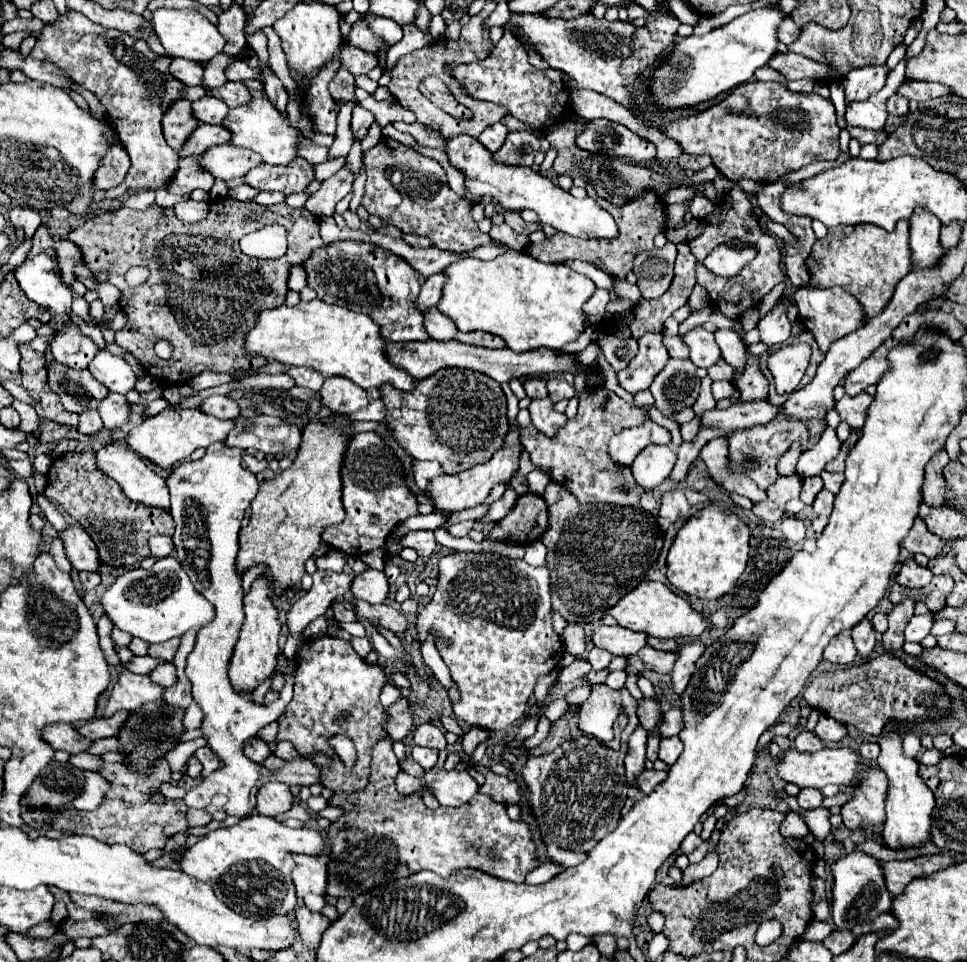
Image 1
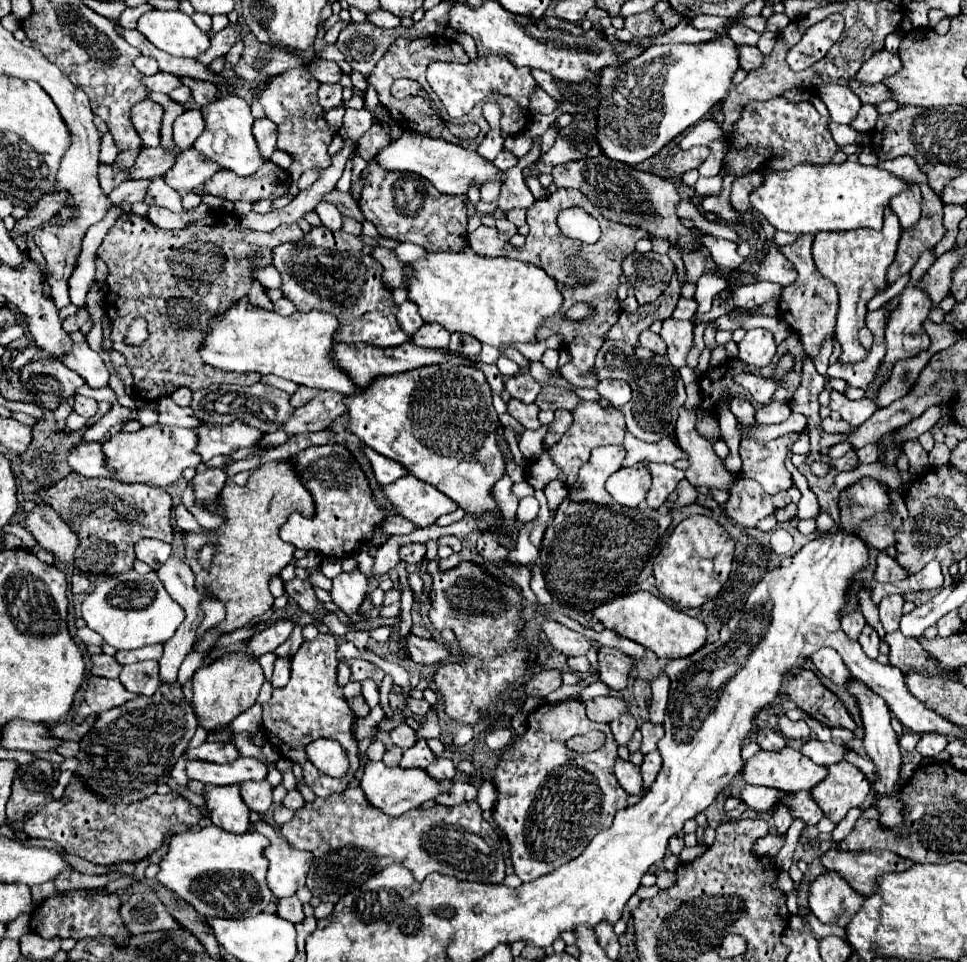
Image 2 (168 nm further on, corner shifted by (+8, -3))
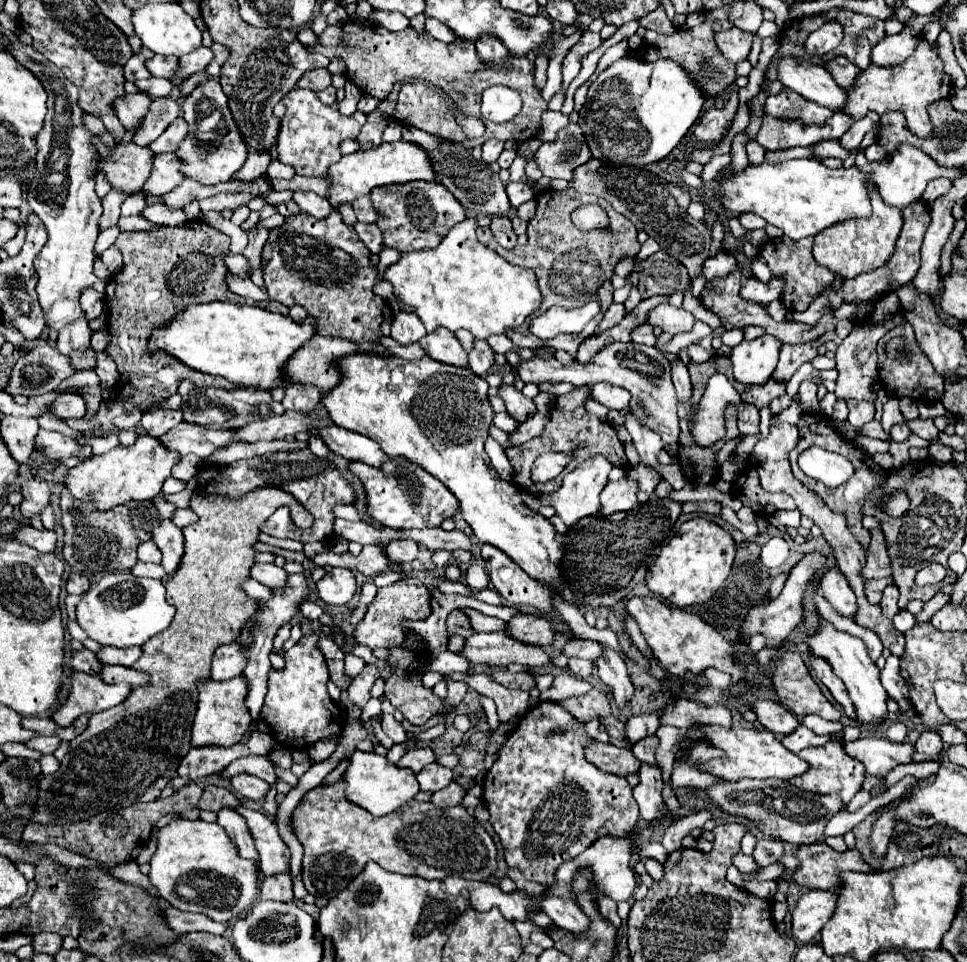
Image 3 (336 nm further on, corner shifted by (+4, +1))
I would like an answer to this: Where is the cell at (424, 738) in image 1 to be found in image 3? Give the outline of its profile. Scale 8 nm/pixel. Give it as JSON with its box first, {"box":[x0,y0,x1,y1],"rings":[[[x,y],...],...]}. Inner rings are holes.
{"box":[382,715,406,743],"rings":[[[384,715],[384,717],[382,717],[382,729],[384,729],[384,733],[386,733],[394,743],[406,741],[406,731],[404,731],[404,727],[402,727],[392,715]]]}

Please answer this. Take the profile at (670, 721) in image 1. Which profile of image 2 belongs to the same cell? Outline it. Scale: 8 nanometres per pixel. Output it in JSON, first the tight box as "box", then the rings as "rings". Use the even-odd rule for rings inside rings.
{"box":[640,723,664,755],"rings":[[[642,723],[640,731],[642,731],[640,753],[642,753],[642,755],[648,755],[650,751],[656,749],[656,743],[660,741],[660,737],[664,737],[664,727],[662,727],[662,725],[648,725],[648,723]]]}

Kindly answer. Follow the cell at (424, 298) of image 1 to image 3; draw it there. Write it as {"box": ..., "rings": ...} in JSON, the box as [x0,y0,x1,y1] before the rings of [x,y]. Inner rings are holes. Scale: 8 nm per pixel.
{"box":[390,311,426,345],"rings":[[[398,311],[394,315],[390,337],[396,339],[400,345],[412,345],[412,343],[420,341],[424,335],[426,335],[426,329],[424,329],[422,321],[414,317],[414,313]]]}

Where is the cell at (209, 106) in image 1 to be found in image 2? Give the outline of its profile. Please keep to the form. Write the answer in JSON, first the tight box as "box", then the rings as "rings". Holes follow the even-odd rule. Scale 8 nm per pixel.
{"box":[174,109,204,149],"rings":[[[196,109],[184,111],[174,121],[174,143],[176,143],[176,147],[190,149],[202,131],[204,131],[204,119],[200,117],[200,111],[196,111]]]}

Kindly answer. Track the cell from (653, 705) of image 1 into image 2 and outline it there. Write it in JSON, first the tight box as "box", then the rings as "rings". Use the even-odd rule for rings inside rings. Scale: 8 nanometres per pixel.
{"box":[586,697,628,723],"rings":[[[596,697],[592,701],[586,701],[586,717],[590,721],[602,721],[610,723],[616,717],[620,717],[622,711],[628,711],[628,703],[618,697]]]}

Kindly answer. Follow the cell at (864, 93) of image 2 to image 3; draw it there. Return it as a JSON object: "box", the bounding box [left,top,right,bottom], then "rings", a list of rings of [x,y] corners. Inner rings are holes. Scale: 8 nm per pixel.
{"box":[824,57,860,89],"rings":[[[834,57],[824,67],[832,73],[836,83],[842,85],[844,89],[850,89],[856,83],[856,75],[860,73],[860,69],[856,69],[856,65],[852,65],[846,57]]]}

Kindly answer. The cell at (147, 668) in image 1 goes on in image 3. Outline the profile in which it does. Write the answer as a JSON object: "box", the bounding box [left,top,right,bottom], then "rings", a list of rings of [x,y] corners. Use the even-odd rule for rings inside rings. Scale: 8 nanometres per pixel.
{"box":[72,649,102,675],"rings":[[[82,649],[82,651],[74,651],[72,655],[72,667],[76,671],[84,671],[84,673],[92,673],[92,675],[100,675],[102,673],[102,661],[96,657],[94,651]]]}

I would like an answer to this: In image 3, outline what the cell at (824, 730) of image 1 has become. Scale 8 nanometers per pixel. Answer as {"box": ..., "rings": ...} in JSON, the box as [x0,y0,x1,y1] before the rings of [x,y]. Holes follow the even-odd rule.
{"box":[752,699,800,735],"rings":[[[770,699],[754,701],[752,709],[758,713],[758,721],[768,731],[772,731],[776,735],[788,735],[800,725],[798,717],[792,711],[788,711],[784,705],[776,703],[776,701],[770,701]]]}

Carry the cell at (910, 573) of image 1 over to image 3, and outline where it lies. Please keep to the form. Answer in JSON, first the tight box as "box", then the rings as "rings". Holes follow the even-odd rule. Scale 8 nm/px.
{"box":[862,529,892,579],"rings":[[[872,529],[872,543],[866,553],[866,567],[862,569],[862,575],[866,579],[880,579],[880,577],[890,577],[892,575],[892,565],[890,557],[886,551],[886,539],[880,529]]]}

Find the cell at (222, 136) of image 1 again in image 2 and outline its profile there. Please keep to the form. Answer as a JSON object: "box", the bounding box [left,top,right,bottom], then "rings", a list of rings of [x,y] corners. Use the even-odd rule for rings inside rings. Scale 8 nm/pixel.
{"box":[128,147,176,181],"rings":[[[144,147],[136,157],[136,163],[128,169],[128,179],[138,181],[150,179],[154,175],[164,175],[168,165],[172,165],[172,157],[176,157],[176,153],[166,153],[162,147]]]}

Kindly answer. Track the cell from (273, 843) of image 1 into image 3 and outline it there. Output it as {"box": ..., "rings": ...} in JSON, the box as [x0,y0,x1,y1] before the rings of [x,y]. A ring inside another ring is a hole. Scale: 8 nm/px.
{"box":[150,819,260,923],"rings":[[[180,819],[172,821],[170,825],[162,827],[158,831],[158,849],[154,857],[150,859],[150,881],[158,889],[160,897],[166,899],[172,907],[180,911],[190,913],[202,913],[210,917],[212,921],[230,923],[240,917],[242,911],[248,911],[256,897],[260,895],[260,879],[258,879],[258,863],[242,859],[236,853],[236,847],[232,845],[232,839],[224,833],[224,829],[218,823],[206,823],[202,819],[190,821]]]}

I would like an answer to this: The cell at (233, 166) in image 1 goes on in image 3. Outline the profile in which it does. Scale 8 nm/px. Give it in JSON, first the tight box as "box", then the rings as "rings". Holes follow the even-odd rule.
{"box":[142,153,184,195],"rings":[[[176,153],[154,155],[152,175],[144,183],[142,191],[148,195],[164,195],[164,193],[176,189],[176,185],[180,185],[180,181],[184,179],[184,175],[180,173],[180,165],[182,165],[182,161],[180,161],[180,157],[176,157]]]}

